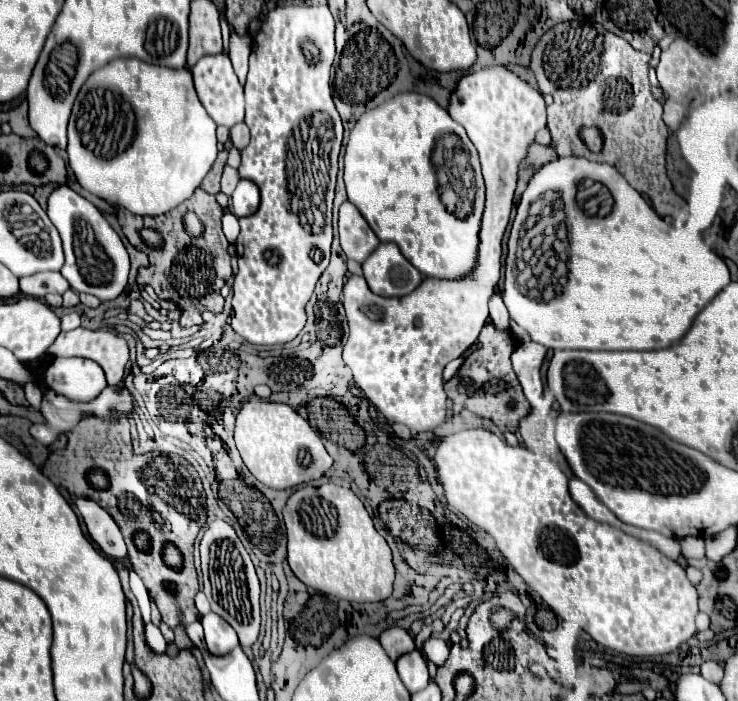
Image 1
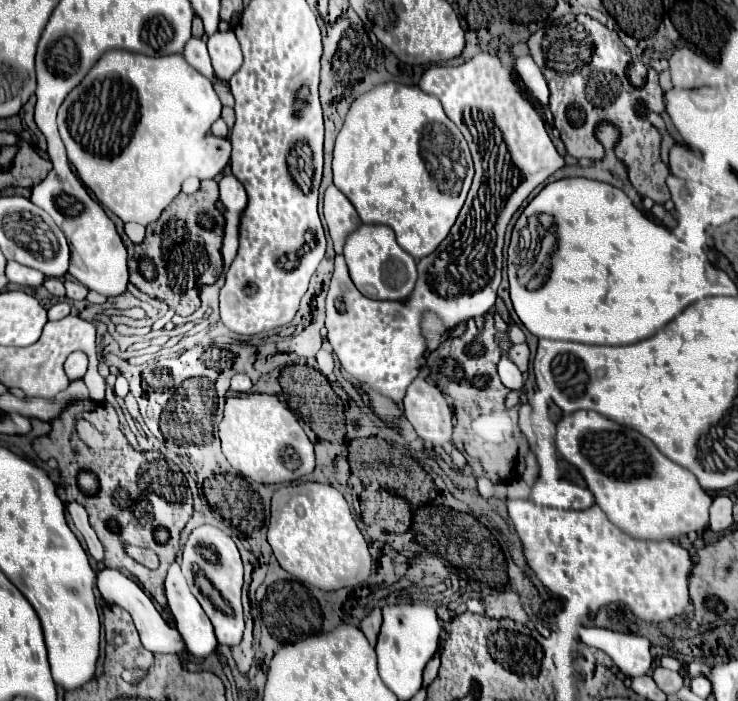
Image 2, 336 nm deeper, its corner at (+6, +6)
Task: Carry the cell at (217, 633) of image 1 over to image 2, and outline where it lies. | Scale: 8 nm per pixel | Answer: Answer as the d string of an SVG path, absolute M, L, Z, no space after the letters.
M171 564L165 578L165 596L169 610L175 620L175 628L181 634L185 648L195 658L205 658L217 648L217 640L213 634L213 626L201 604L191 594L179 564Z

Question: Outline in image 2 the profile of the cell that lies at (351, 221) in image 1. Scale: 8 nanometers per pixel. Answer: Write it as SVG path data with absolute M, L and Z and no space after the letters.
M333 184L325 190L323 210L325 210L325 220L327 220L327 226L329 226L331 238L335 242L335 252L341 254L345 238L357 226L361 226L361 218L359 218L355 206L347 200L347 196Z

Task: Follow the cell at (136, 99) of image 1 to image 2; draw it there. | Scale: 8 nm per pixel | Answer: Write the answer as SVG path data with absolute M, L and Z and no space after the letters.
M109 50L65 98L57 114L57 126L67 148L67 158L75 166L79 180L123 222L147 226L155 222L165 206L181 192L185 178L215 178L229 164L229 140L211 134L211 124L219 116L221 102L211 82L189 66L183 54L151 58L127 50Z

